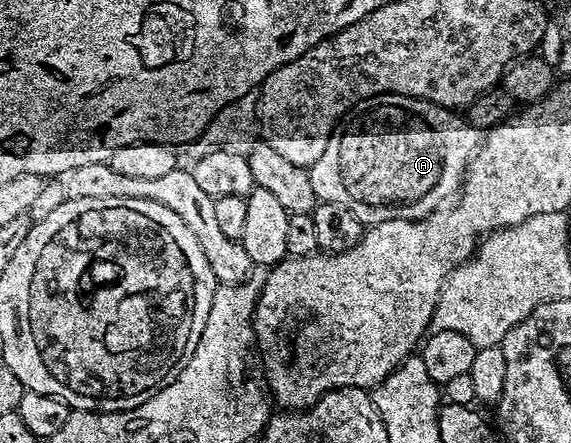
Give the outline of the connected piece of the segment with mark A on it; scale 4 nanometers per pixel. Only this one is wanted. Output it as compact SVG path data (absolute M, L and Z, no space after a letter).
M384 91L363 97L335 124L325 149L309 167L316 198L344 197L366 207L411 205L430 193L452 196L481 140L480 130L455 112L408 93Z

